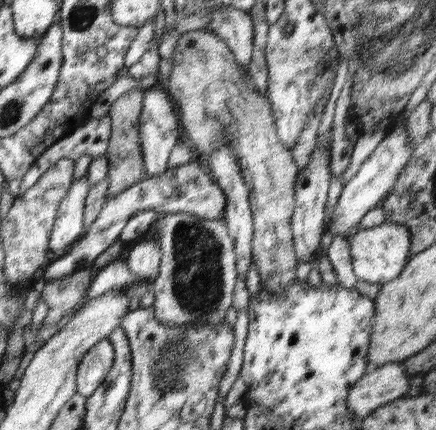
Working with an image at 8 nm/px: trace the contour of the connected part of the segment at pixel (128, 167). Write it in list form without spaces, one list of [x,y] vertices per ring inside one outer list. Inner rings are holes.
[[[132,89],[130,92],[120,95],[110,107],[107,115],[111,120],[111,135],[107,144],[106,158],[108,159],[109,187],[105,199],[113,199],[122,191],[147,178],[143,172],[144,159],[143,148],[138,130],[139,114],[141,113],[144,90]]]

